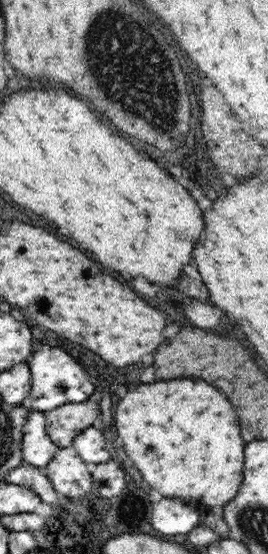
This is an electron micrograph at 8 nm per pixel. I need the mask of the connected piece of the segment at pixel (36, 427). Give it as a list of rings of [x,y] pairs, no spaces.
[[[30,412],[27,422],[23,424],[21,448],[24,462],[37,468],[44,468],[55,458],[59,448],[47,434],[43,412]]]

